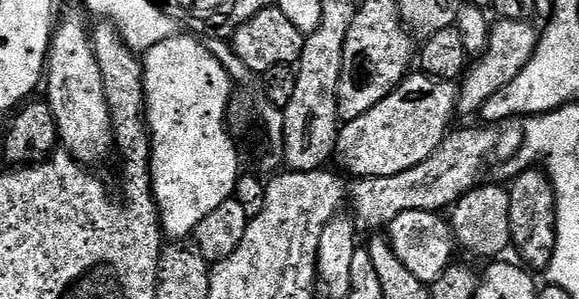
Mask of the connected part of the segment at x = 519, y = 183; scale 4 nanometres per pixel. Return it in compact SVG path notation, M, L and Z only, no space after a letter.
M536 167L525 169L517 177L511 178L508 194L510 195L511 248L516 249L517 255L521 257L519 260L529 270L547 270L550 259L554 255L556 242L556 196L547 172Z

